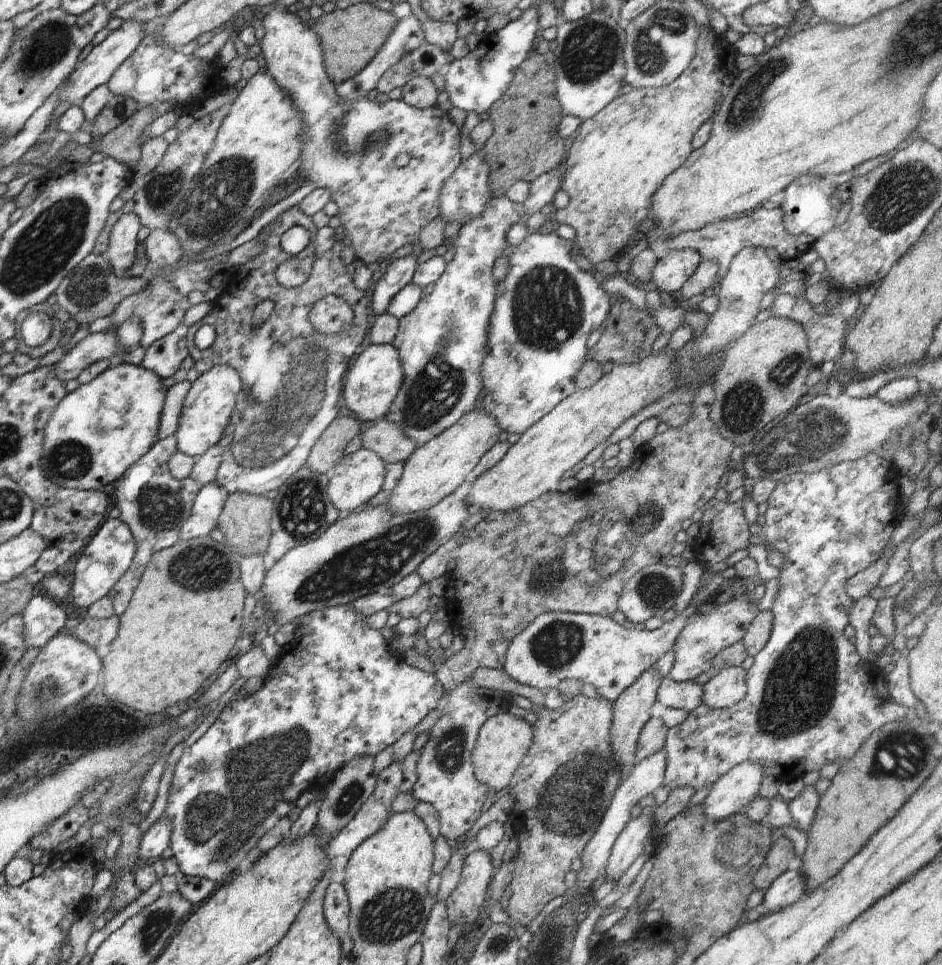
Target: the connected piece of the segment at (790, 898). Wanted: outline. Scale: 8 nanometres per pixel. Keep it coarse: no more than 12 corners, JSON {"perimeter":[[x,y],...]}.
{"perimeter":[[799,870],[778,876],[759,908],[772,914],[804,898]]}

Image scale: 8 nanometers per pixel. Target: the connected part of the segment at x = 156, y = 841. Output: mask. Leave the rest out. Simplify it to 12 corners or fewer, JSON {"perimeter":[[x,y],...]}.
{"perimeter":[[162,815],[143,833],[141,862],[153,862],[170,847],[172,822]]}

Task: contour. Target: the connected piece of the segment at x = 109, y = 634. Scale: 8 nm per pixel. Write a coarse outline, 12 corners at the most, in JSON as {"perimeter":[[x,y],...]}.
{"perimeter":[[86,616],[71,634],[97,648],[116,638],[120,618]]}

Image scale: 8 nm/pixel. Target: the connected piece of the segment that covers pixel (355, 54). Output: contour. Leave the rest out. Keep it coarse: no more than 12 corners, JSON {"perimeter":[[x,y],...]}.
{"perimeter":[[369,3],[311,30],[336,85],[364,70],[398,22]]}

